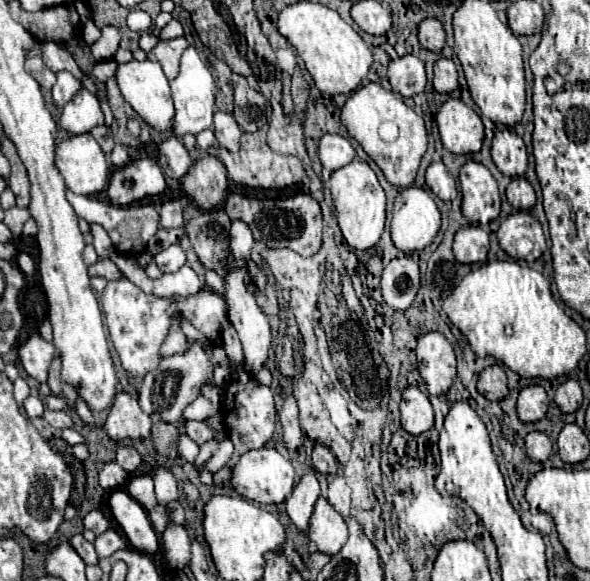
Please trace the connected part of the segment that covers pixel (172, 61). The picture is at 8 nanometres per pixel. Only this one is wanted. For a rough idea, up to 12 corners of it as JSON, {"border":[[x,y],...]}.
{"border":[[184,37],[160,41],[150,53],[168,79],[178,75],[178,61],[188,47]]}

